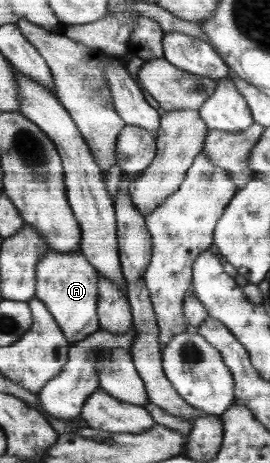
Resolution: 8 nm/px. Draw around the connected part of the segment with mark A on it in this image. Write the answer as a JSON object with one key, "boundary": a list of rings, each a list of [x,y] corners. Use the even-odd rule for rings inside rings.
{"boundary":[[[49,250],[37,268],[35,298],[48,305],[65,339],[73,345],[88,338],[99,326],[99,278],[101,274],[84,253]]]}

